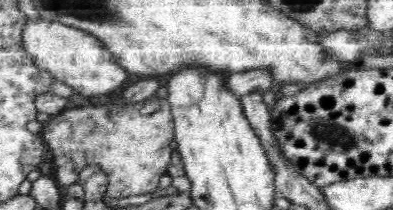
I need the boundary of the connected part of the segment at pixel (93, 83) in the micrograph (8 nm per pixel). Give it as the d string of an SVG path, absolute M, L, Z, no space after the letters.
M44 18L28 20L23 26L22 41L27 55L39 69L45 70L49 77L66 83L82 97L109 94L127 79L127 71L115 62L114 56L103 43L94 35L74 26L46 21Z

